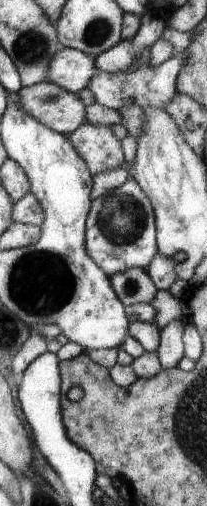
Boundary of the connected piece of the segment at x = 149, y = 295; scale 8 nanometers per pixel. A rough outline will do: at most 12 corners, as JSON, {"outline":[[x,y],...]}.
{"outline":[[139,267],[109,280],[124,307],[150,303],[157,294]]}

